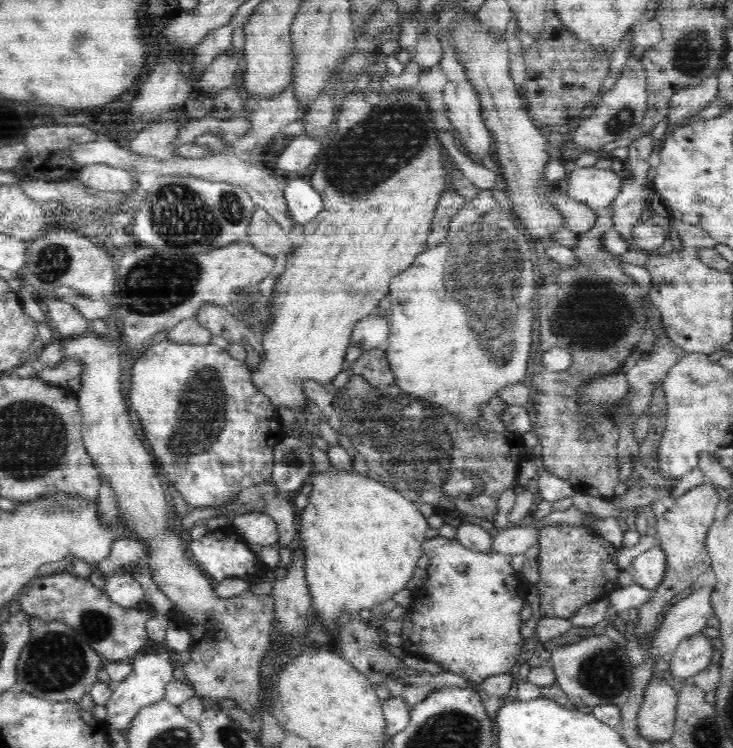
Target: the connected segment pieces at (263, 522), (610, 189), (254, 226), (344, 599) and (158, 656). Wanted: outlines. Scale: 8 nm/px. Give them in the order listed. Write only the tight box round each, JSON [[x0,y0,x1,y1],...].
[[231,512,280,546],[564,165,624,211],[247,206,294,257],[295,470,429,635],[104,646,175,732]]

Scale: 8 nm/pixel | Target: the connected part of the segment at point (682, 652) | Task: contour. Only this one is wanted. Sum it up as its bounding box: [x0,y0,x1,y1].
[669,633,714,682]

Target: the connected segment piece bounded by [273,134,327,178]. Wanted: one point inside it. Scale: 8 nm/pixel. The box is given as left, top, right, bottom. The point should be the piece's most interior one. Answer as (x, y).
(302, 150)

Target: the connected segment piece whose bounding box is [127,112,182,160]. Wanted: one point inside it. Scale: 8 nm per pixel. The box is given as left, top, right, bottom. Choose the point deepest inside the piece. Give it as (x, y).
(158, 139)

